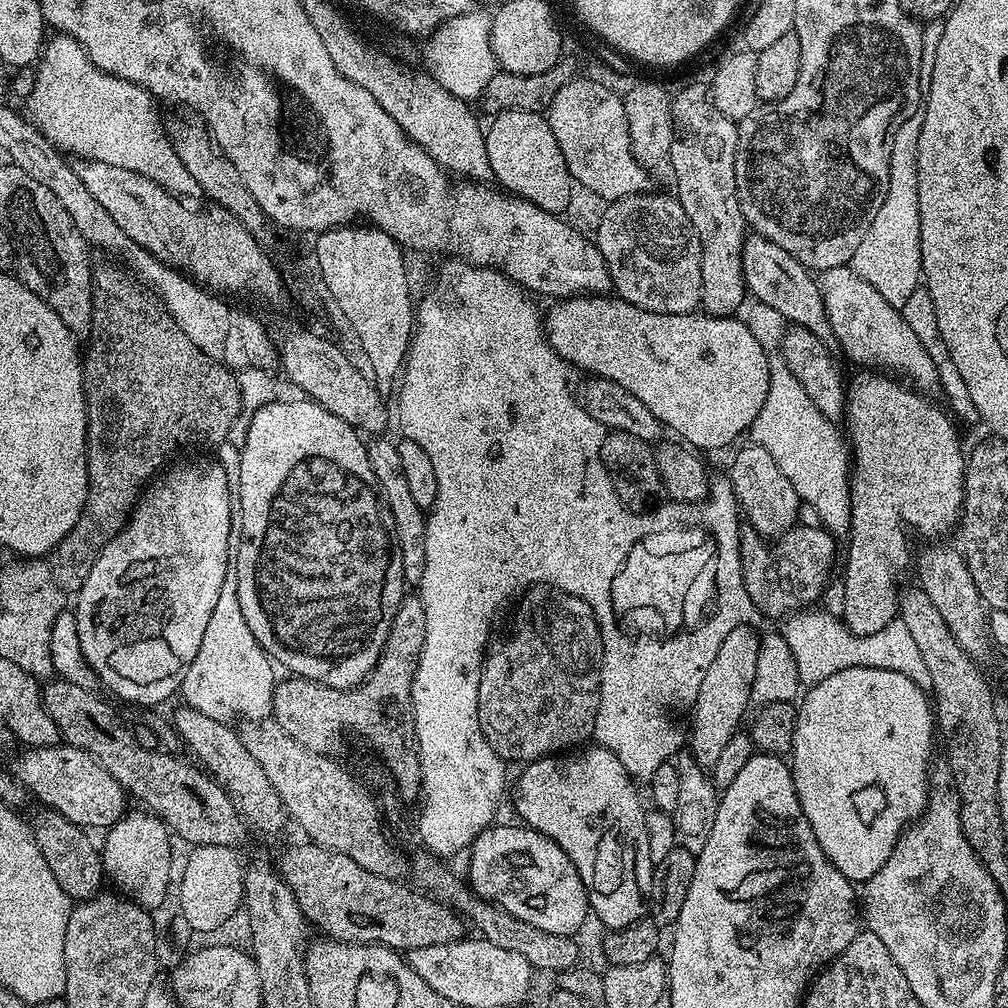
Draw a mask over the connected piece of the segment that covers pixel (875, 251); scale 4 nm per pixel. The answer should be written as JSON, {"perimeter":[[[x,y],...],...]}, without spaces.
{"perimeter":[[[893,182],[888,186],[888,193],[874,214],[874,222],[862,238],[858,250],[854,250],[850,267],[861,276],[886,302],[902,306],[910,294],[922,284],[920,266],[920,215],[918,214],[918,186],[914,182],[899,184]]]}

